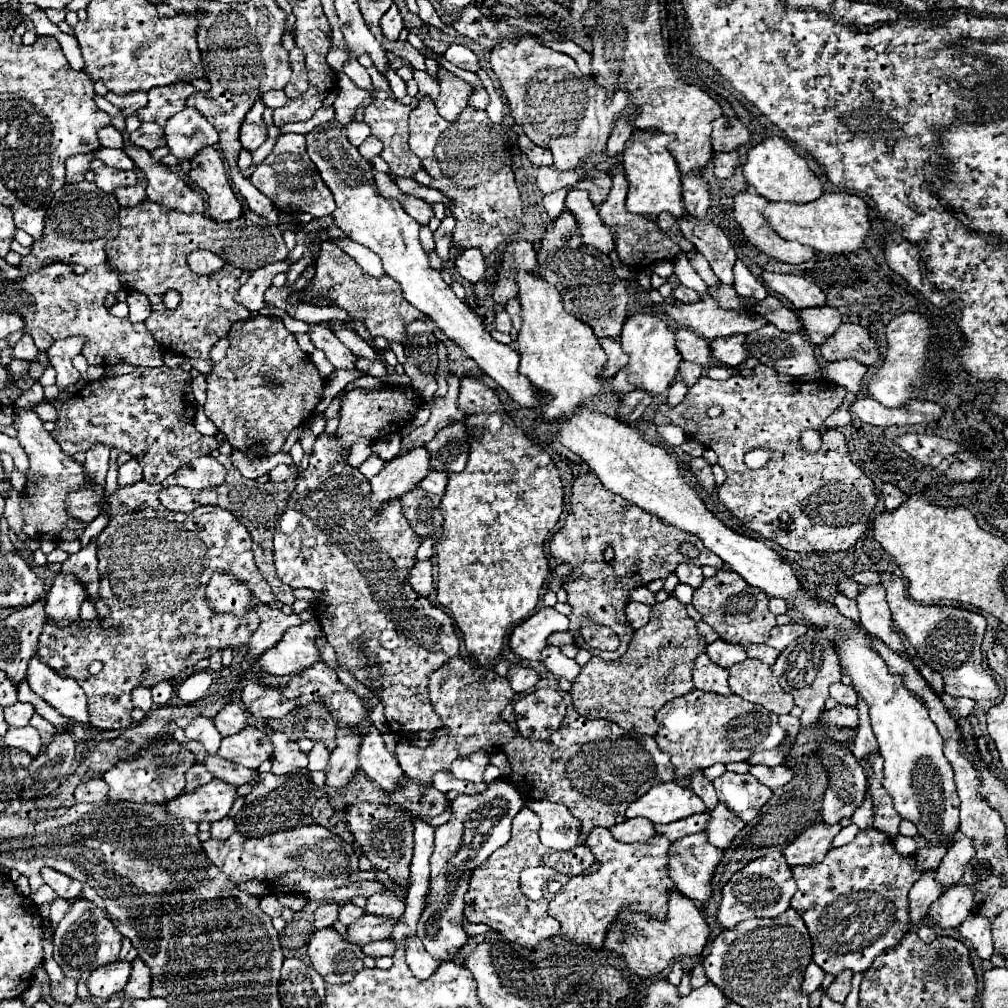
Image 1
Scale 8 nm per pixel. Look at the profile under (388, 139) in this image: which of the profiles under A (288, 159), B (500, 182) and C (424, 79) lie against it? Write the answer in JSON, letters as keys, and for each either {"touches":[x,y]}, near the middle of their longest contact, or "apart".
{"A":"apart","B":{"touches":[408,140]},"C":"apart"}

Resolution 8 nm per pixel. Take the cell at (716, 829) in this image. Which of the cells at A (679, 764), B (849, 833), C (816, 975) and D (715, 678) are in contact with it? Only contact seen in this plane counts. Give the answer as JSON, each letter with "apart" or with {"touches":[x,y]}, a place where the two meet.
{"A":"apart","B":"apart","C":"apart","D":"apart"}

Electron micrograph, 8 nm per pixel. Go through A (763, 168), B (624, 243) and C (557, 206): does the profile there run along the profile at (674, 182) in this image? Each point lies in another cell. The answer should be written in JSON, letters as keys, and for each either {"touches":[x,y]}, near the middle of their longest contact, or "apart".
{"A":"apart","B":{"touches":[626,196]},"C":"apart"}

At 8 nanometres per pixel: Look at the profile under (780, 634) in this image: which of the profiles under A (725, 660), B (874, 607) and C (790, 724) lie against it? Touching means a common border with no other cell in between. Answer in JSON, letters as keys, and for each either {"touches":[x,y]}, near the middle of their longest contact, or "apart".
{"A":"apart","B":"apart","C":"apart"}

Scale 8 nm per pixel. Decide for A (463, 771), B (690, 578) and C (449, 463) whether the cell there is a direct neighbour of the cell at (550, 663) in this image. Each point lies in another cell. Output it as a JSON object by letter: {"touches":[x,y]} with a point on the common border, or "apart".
{"A":"apart","B":"apart","C":"apart"}

